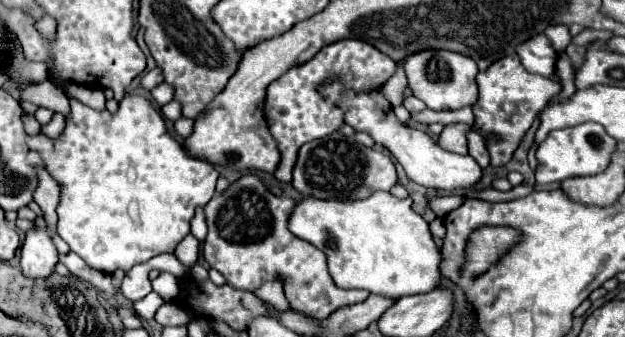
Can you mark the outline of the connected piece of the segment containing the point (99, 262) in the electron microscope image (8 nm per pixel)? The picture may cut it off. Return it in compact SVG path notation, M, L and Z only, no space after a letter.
M125 95L115 115L89 109L77 99L69 98L69 101L71 115L63 135L55 139L55 147L41 151L47 171L63 187L61 203L57 207L57 235L89 267L109 275L115 269L127 271L159 253L173 253L175 245L189 233L189 219L193 217L195 207L211 201L211 191L215 189L219 173L211 169L209 163L189 157L167 133L161 113L143 97Z

